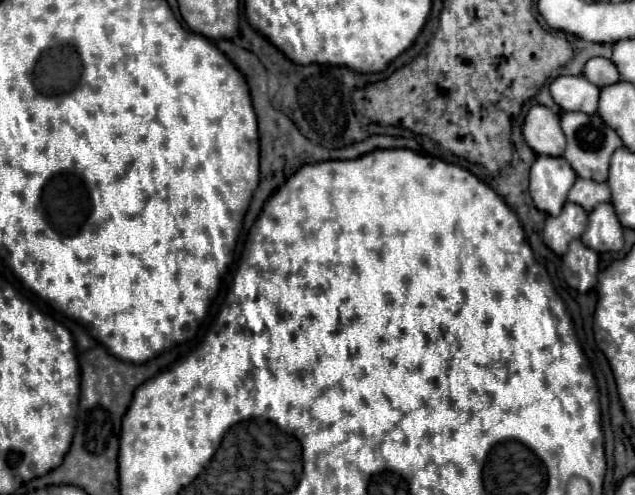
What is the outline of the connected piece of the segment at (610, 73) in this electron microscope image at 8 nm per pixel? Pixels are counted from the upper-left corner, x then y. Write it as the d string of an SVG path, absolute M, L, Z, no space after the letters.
M593 57L593 59L589 59L587 65L585 65L585 69L583 69L583 75L591 83L595 83L599 87L611 85L611 83L619 81L619 73L617 73L613 61L605 59L605 57Z

